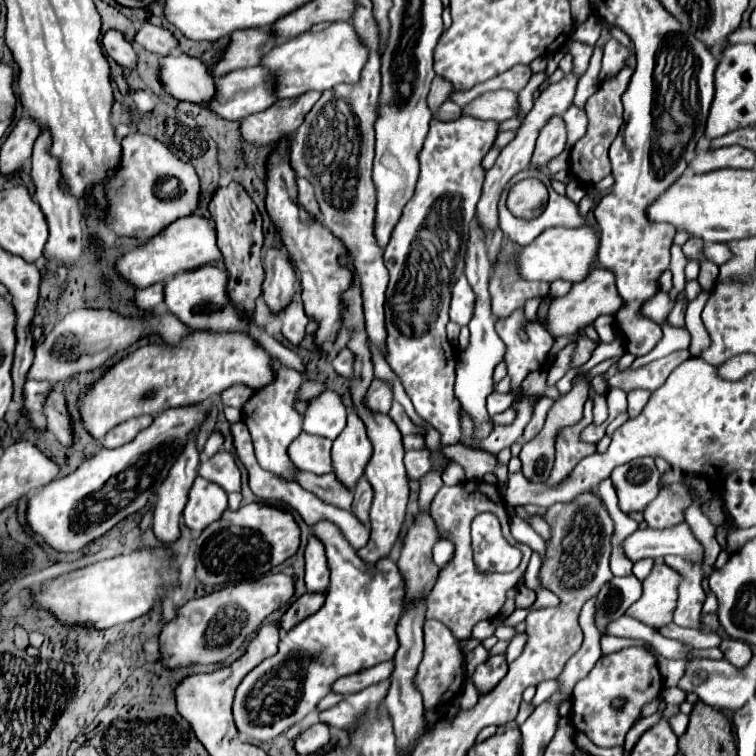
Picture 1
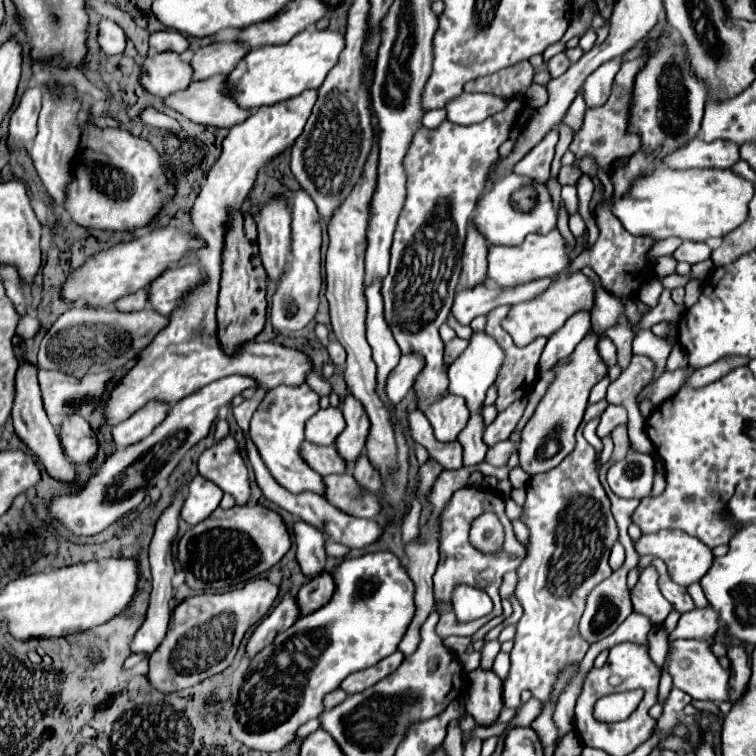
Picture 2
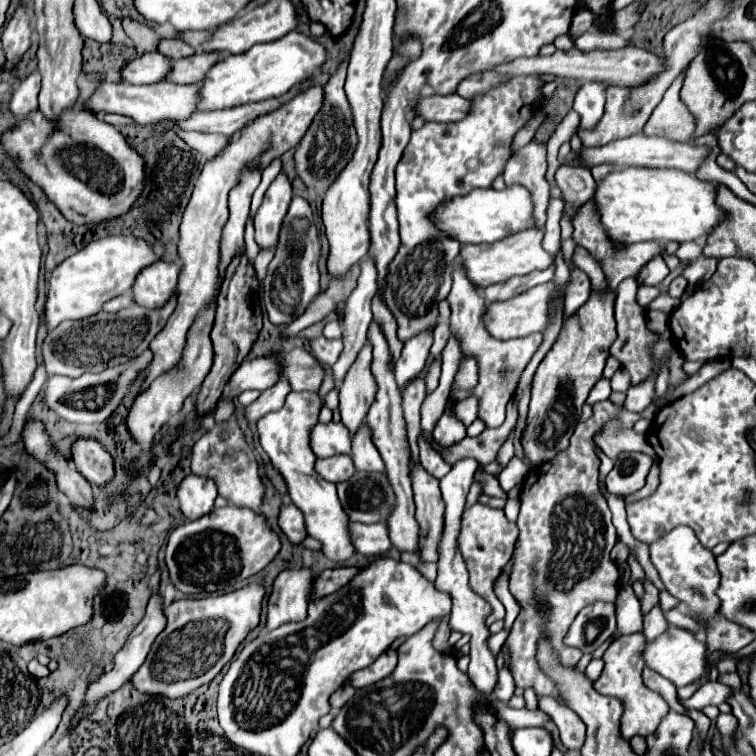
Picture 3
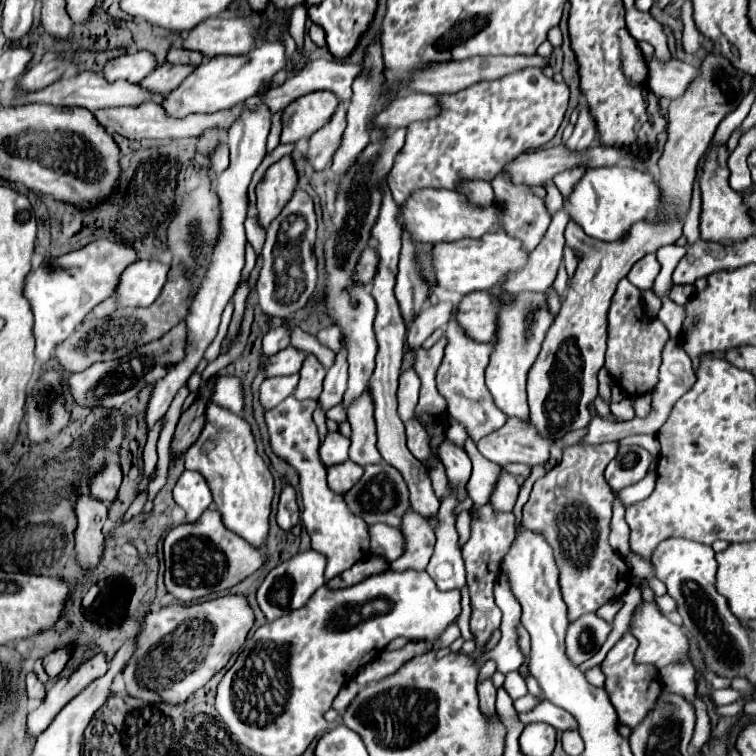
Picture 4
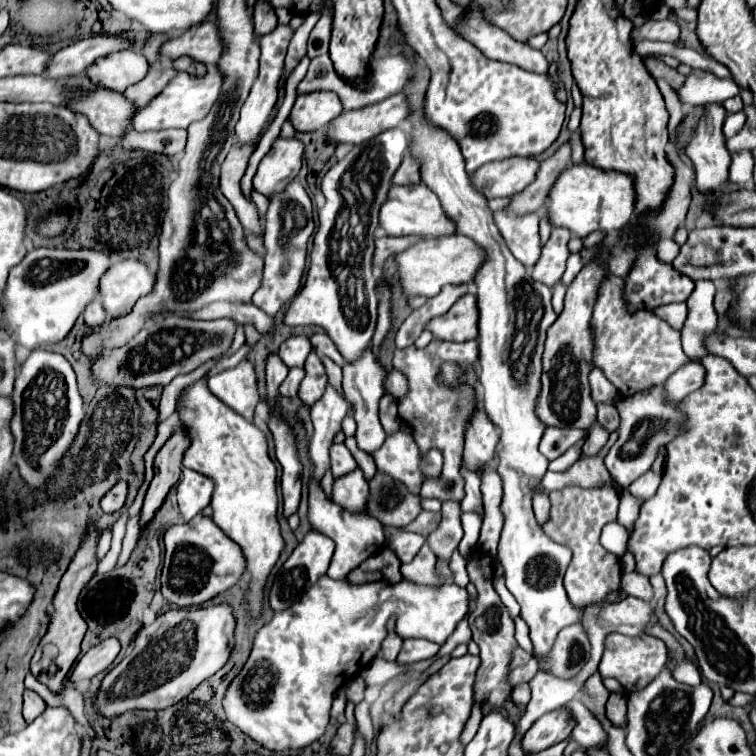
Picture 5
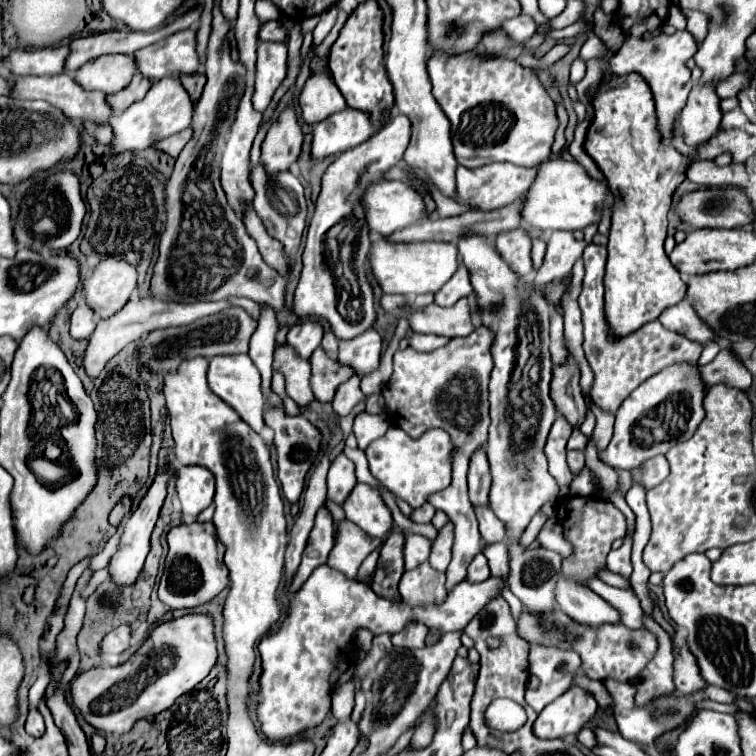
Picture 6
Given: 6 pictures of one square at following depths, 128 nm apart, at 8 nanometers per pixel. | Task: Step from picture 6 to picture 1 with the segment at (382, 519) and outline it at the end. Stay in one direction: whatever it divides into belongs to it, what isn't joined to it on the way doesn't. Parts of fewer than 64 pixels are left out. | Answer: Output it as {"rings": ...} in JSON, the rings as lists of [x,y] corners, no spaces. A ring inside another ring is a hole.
{"rings":[[[302,432],[290,444],[288,454],[300,470],[312,472],[312,474],[328,474],[328,472],[332,472],[330,446],[332,446],[330,440]]]}

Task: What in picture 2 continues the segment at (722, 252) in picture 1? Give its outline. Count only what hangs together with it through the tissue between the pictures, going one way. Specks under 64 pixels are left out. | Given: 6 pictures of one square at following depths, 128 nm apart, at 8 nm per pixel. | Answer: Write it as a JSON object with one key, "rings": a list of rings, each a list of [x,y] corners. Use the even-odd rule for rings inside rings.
{"rings":[[[682,242],[674,258],[698,258],[698,262],[702,262],[710,258],[710,248],[704,242]]]}

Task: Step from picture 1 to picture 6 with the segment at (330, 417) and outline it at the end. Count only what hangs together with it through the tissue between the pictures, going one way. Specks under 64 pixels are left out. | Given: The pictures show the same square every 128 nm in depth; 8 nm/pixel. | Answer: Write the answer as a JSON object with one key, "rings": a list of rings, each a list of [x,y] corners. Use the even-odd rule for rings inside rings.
{"rings":[[[340,454],[328,472],[328,498],[336,504],[344,504],[350,492],[356,486],[354,476],[354,462],[348,460],[344,454]]]}

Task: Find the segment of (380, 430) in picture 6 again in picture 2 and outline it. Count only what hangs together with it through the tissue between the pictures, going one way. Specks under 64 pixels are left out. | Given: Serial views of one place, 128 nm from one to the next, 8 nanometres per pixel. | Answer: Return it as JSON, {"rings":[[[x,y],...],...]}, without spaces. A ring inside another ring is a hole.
{"rings":[[[362,452],[354,464],[354,478],[364,486],[368,488],[370,492],[380,492],[382,488],[382,476],[380,472],[376,470],[376,466],[368,460],[366,452]]]}

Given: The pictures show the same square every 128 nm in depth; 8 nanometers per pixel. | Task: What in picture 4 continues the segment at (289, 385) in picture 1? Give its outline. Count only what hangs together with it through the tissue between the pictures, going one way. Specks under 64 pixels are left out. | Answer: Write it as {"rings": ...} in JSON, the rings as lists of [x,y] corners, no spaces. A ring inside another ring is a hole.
{"rings":[[[288,396],[282,404],[266,412],[266,424],[270,432],[272,450],[284,458],[290,466],[294,466],[300,474],[300,494],[302,494],[302,522],[306,524],[308,536],[312,538],[312,548],[318,552],[324,552],[328,558],[324,578],[332,580],[340,572],[354,566],[358,560],[368,556],[370,552],[370,534],[368,524],[350,512],[342,495],[334,494],[326,484],[326,470],[318,456],[318,428],[312,420],[312,414],[316,410],[316,400],[296,400],[294,396]]]}

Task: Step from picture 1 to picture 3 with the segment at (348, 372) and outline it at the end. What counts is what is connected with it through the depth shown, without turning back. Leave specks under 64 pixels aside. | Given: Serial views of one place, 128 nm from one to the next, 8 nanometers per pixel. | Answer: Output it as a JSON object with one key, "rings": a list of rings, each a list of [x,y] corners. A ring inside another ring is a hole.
{"rings":[[[324,336],[320,338],[312,338],[310,340],[310,352],[314,354],[314,358],[324,364],[324,366],[332,366],[340,352],[342,352],[342,340],[328,340]]]}

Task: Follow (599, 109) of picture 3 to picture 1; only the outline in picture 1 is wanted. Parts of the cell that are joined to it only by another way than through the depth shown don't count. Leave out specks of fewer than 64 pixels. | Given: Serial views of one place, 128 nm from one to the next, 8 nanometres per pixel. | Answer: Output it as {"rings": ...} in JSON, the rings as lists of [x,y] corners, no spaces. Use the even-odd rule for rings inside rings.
{"rings":[[[608,40],[604,46],[604,58],[602,58],[602,70],[598,74],[598,82],[608,82],[612,76],[616,76],[630,58],[630,50],[624,48],[616,40]]]}

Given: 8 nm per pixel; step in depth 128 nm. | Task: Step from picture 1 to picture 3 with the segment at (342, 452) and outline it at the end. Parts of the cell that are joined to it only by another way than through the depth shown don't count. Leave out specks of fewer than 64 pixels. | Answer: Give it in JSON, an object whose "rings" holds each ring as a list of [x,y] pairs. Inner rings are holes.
{"rings":[[[364,344],[358,352],[356,362],[350,366],[342,386],[340,386],[340,414],[342,424],[350,430],[350,434],[360,428],[364,416],[376,396],[376,380],[370,370],[372,362],[372,346]]]}

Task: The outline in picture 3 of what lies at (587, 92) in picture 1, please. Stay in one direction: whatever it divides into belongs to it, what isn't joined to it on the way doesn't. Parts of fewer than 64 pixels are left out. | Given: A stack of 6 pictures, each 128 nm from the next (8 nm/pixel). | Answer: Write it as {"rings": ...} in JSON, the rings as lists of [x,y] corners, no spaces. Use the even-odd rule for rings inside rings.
{"rings":[[[570,110],[568,116],[558,124],[558,128],[556,128],[556,132],[552,134],[552,138],[548,140],[548,146],[546,146],[546,148],[548,148],[548,172],[546,172],[546,180],[550,182],[550,186],[552,186],[552,176],[554,176],[556,168],[558,168],[556,152],[558,152],[558,148],[560,148],[562,142],[570,140],[570,136],[572,136],[574,130],[578,128],[578,124],[580,124],[580,116],[578,116],[574,110]]]}

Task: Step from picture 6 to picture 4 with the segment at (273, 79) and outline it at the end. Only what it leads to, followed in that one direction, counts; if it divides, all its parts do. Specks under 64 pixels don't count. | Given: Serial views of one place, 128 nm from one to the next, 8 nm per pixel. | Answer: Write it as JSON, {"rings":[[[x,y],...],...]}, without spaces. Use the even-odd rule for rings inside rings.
{"rings":[[[260,104],[254,110],[246,110],[238,116],[238,120],[228,130],[228,146],[230,146],[230,166],[224,170],[216,180],[216,192],[220,196],[220,210],[222,210],[222,236],[216,240],[212,264],[208,270],[206,280],[196,292],[196,298],[190,304],[190,316],[186,320],[188,326],[188,354],[186,360],[172,366],[166,374],[166,378],[158,380],[154,384],[154,392],[146,410],[146,422],[152,426],[158,418],[162,418],[178,392],[178,388],[192,376],[194,368],[204,356],[206,346],[216,338],[218,324],[222,310],[226,302],[234,296],[236,286],[240,282],[240,270],[244,268],[244,246],[246,246],[246,234],[244,234],[244,218],[246,218],[246,206],[248,206],[248,184],[252,180],[254,170],[260,166],[264,154],[266,154],[266,136],[270,132],[270,110]]]}

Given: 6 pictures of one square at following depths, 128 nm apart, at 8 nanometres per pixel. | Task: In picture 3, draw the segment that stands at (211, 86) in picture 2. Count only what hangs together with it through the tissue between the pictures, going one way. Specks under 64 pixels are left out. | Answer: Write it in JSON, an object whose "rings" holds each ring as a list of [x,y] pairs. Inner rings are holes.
{"rings":[[[102,80],[94,92],[86,100],[78,100],[78,104],[94,114],[124,114],[132,116],[138,124],[152,124],[164,118],[184,118],[192,112],[196,112],[196,88],[198,86],[184,86],[184,84],[172,84],[172,82],[156,82],[156,84],[144,84],[144,86],[132,86],[128,82],[108,82]]]}

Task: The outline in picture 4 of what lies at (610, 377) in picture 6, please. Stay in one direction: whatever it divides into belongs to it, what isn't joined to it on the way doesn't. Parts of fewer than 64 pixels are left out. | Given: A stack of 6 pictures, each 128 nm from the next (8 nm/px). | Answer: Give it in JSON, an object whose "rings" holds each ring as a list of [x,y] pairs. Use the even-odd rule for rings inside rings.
{"rings":[[[628,278],[620,280],[610,312],[608,312],[608,348],[606,348],[606,362],[604,368],[612,376],[612,380],[622,386],[630,396],[648,394],[654,390],[658,382],[658,368],[662,364],[662,350],[664,344],[670,339],[666,326],[658,318],[644,316],[644,308],[640,302],[642,290],[638,290],[634,284],[628,282]]]}

